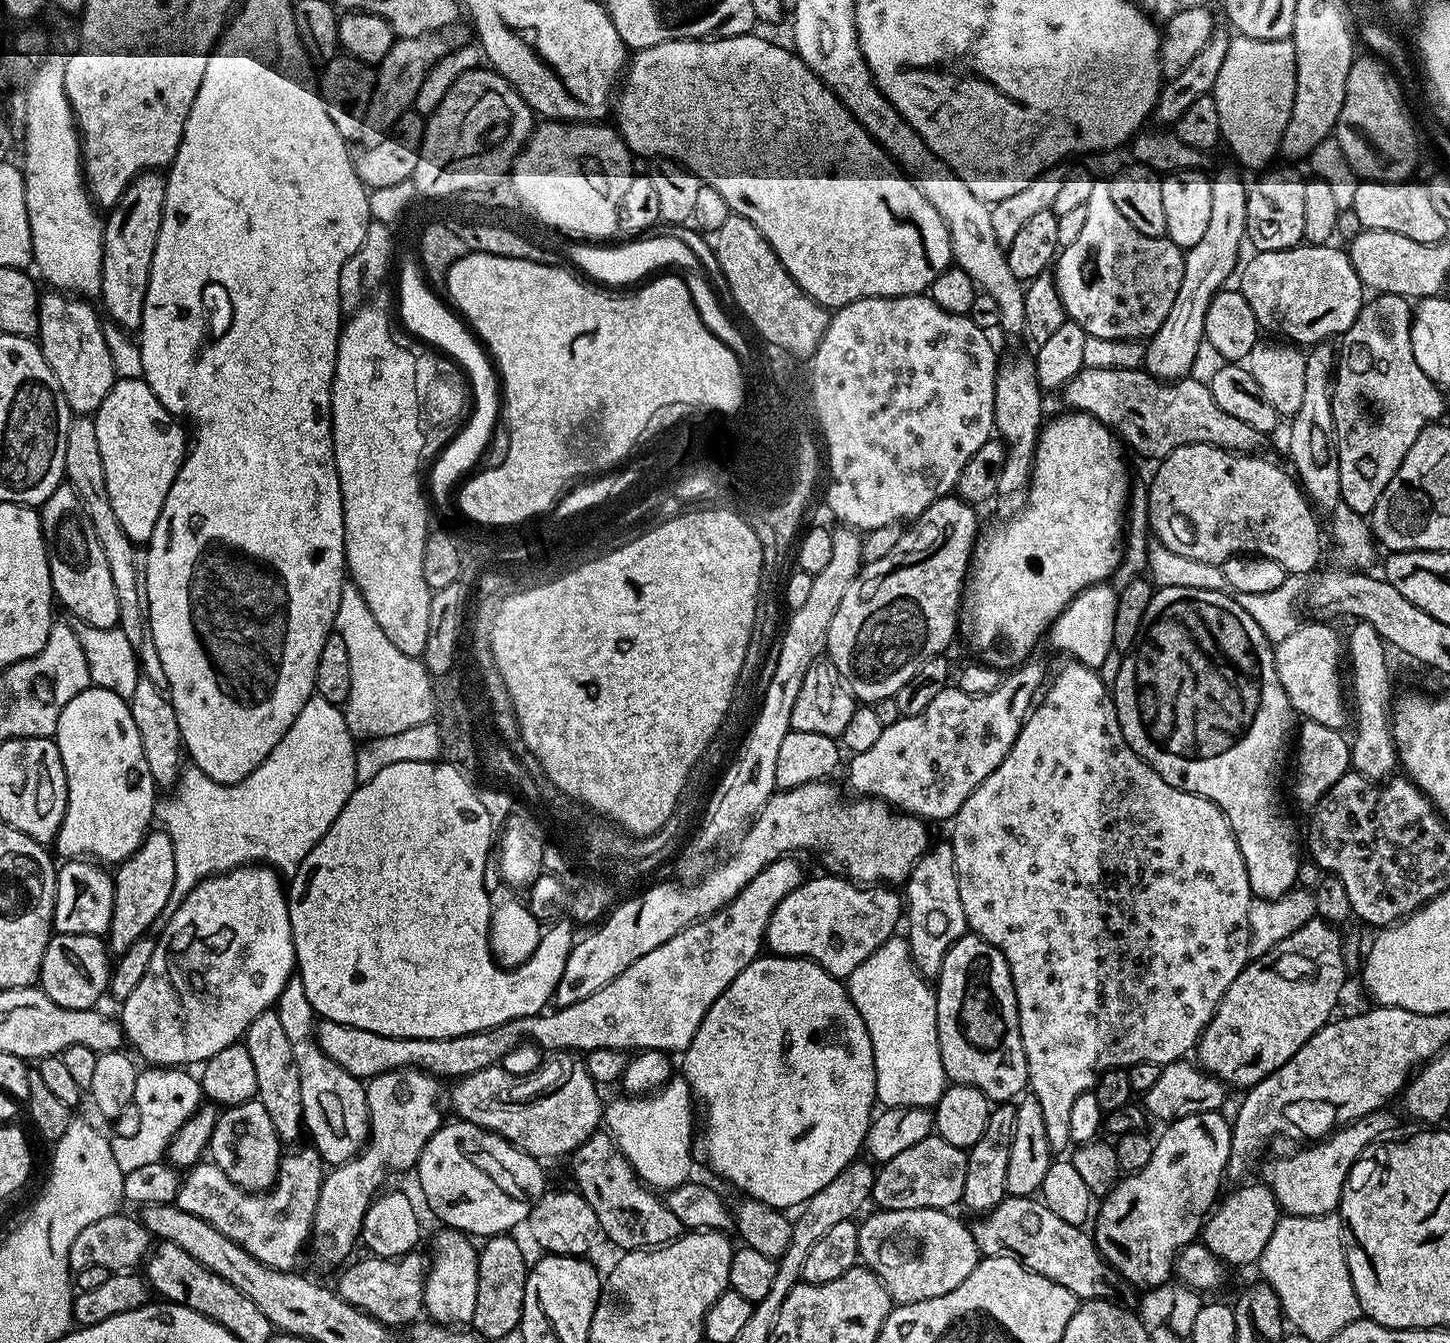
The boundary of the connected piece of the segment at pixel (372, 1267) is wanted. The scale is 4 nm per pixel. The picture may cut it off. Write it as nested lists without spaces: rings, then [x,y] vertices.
[[[415,1251],[396,1259],[365,1255],[365,1260],[360,1260],[357,1264],[349,1263],[343,1269],[345,1272],[341,1274],[340,1281],[334,1284],[335,1291],[339,1292],[343,1300],[350,1302],[350,1306],[370,1314],[378,1322],[389,1326],[411,1325],[414,1320],[414,1316],[411,1316],[412,1308],[418,1312],[416,1314],[424,1312],[424,1278],[430,1267],[425,1257],[423,1260],[416,1255]]]

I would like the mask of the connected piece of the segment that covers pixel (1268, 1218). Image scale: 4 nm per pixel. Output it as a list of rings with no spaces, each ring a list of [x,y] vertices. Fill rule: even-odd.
[[[1244,1182],[1233,1187],[1236,1189],[1228,1197],[1225,1195],[1213,1207],[1210,1215],[1205,1219],[1202,1229],[1204,1247],[1210,1249],[1215,1254],[1216,1259],[1225,1265],[1255,1265],[1266,1248],[1266,1242],[1270,1240],[1275,1226],[1282,1217],[1280,1203],[1274,1198],[1274,1194],[1269,1190],[1267,1184],[1263,1182],[1248,1183]]]

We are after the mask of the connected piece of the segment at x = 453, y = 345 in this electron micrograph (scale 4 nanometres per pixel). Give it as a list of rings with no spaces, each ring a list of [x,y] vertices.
[[[404,276],[404,320],[408,320],[408,332],[424,336],[424,340],[436,340],[441,347],[460,356],[460,360],[470,368],[478,392],[478,410],[468,427],[468,436],[456,440],[456,452],[448,452],[448,456],[440,460],[440,468],[436,468],[436,500],[450,500],[448,487],[456,479],[459,481],[469,471],[467,468],[479,458],[480,451],[488,444],[488,435],[492,432],[496,416],[498,420],[498,376],[494,371],[493,361],[486,355],[477,337],[466,327],[465,321],[443,299],[435,300],[428,296],[428,292],[430,293],[430,288],[427,283],[416,284],[416,276]]]

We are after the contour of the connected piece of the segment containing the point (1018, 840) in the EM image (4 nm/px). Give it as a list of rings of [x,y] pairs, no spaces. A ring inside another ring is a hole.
[[[1069,659],[1064,663],[1068,664],[1062,665],[1057,670],[1056,677],[1053,680],[1051,677],[1050,683],[1043,689],[1038,703],[1024,719],[1024,725],[1018,734],[1018,738],[1014,738],[1014,746],[1010,750],[1010,754],[1006,754],[1004,761],[972,791],[970,798],[966,798],[966,802],[962,802],[962,806],[956,811],[956,815],[950,824],[950,827],[952,827],[950,843],[954,850],[954,866],[958,874],[958,894],[962,898],[962,910],[966,910],[966,922],[969,929],[975,935],[981,936],[986,942],[990,942],[990,946],[997,948],[1010,966],[1010,974],[1014,982],[1014,994],[1018,998],[1022,1050],[1026,1050],[1028,1088],[1030,1089],[1030,1095],[1038,1102],[1038,1106],[1042,1106],[1042,1122],[1046,1122],[1046,1142],[1052,1148],[1053,1153],[1056,1154],[1064,1154],[1069,1151],[1072,1144],[1070,1138],[1070,1109],[1072,1109],[1079,1096],[1095,1089],[1096,1077],[1111,1068],[1126,1070],[1130,1065],[1138,1062],[1154,1062],[1163,1066],[1175,1060],[1183,1060],[1199,1044],[1204,1027],[1207,1026],[1210,1018],[1215,1014],[1222,994],[1226,994],[1230,982],[1234,982],[1234,978],[1238,978],[1238,974],[1248,965],[1250,959],[1248,947],[1250,946],[1250,934],[1252,933],[1250,902],[1254,899],[1250,890],[1250,878],[1246,874],[1246,862],[1242,862],[1242,854],[1238,850],[1236,833],[1228,825],[1228,819],[1222,814],[1220,807],[1207,800],[1204,796],[1195,796],[1189,792],[1184,792],[1180,788],[1170,786],[1141,756],[1134,754],[1134,750],[1126,742],[1126,738],[1122,734],[1122,726],[1118,722],[1118,714],[1116,713],[1116,703],[1112,701],[1109,685],[1107,683],[1104,685],[1104,680],[1100,677],[1101,673],[1095,668],[1088,668],[1085,664],[1078,663],[1077,660]]]

